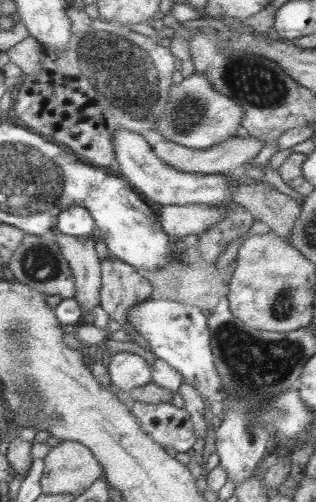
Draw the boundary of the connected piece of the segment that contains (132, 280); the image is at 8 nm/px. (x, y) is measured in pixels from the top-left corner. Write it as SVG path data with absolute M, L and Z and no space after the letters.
M111 256L110 259L100 259L100 267L102 288L99 299L102 309L108 313L110 320L120 323L122 327L132 327L132 322L128 318L130 309L134 305L142 304L152 298L153 288L151 284L131 265L116 259L116 257Z

